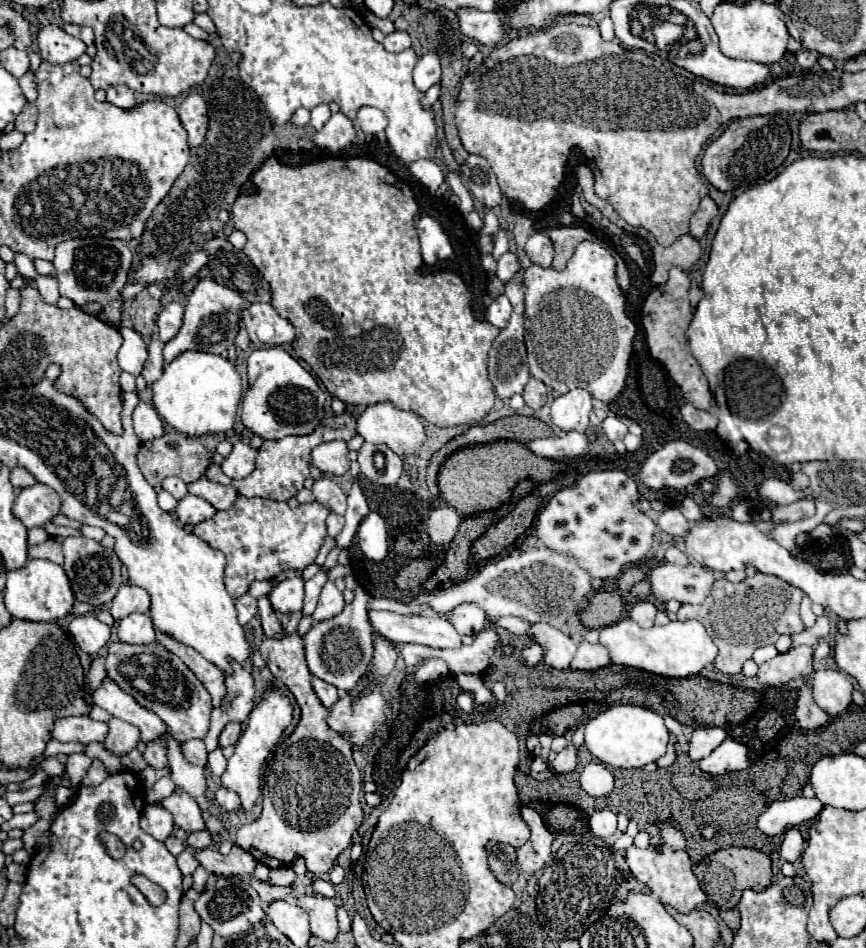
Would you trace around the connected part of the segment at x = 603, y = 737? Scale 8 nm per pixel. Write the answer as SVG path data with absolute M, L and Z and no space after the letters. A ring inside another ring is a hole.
M614 705L586 723L586 745L588 751L602 763L632 769L654 763L666 753L668 729L664 725L664 719L646 707Z

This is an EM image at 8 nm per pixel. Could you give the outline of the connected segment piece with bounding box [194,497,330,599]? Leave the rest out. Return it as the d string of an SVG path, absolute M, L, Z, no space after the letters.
M238 497L238 501L226 509L218 511L212 519L202 521L194 527L194 535L202 537L206 543L210 543L214 549L220 549L226 555L226 571L224 571L224 585L226 591L230 593L232 599L240 597L246 593L248 585L256 579L270 581L278 571L282 569L292 569L292 571L304 571L306 565L314 563L324 537L326 537L326 519L328 519L328 509L320 503L306 503L290 509L286 503L272 501L272 499L262 499L262 497Z

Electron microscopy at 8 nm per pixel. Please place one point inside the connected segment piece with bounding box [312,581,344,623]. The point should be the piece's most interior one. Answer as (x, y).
(331, 602)

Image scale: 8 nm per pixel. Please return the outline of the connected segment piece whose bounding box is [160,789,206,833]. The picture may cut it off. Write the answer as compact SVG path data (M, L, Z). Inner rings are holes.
M176 789L168 799L160 801L160 805L172 813L174 823L186 833L206 831L206 821L198 801L194 801L194 797L190 797L184 789Z

